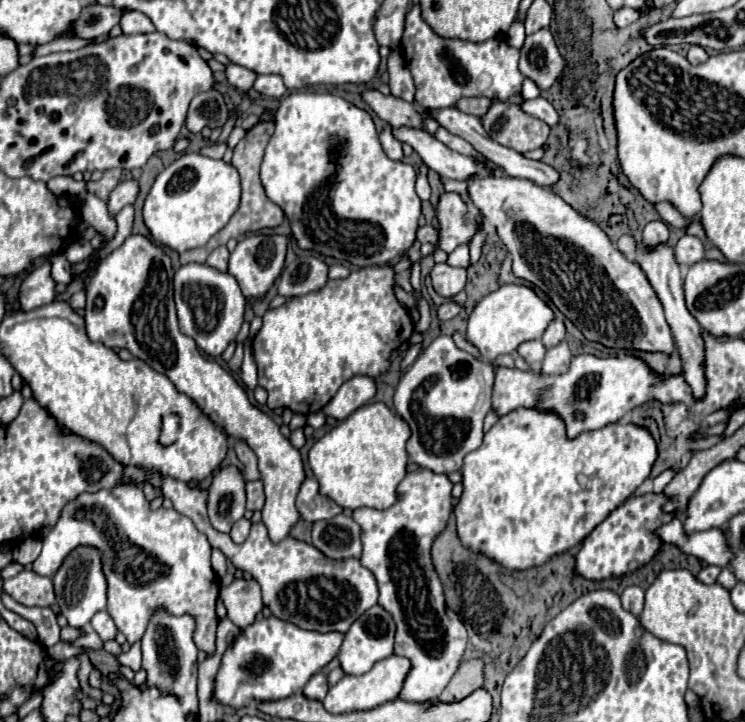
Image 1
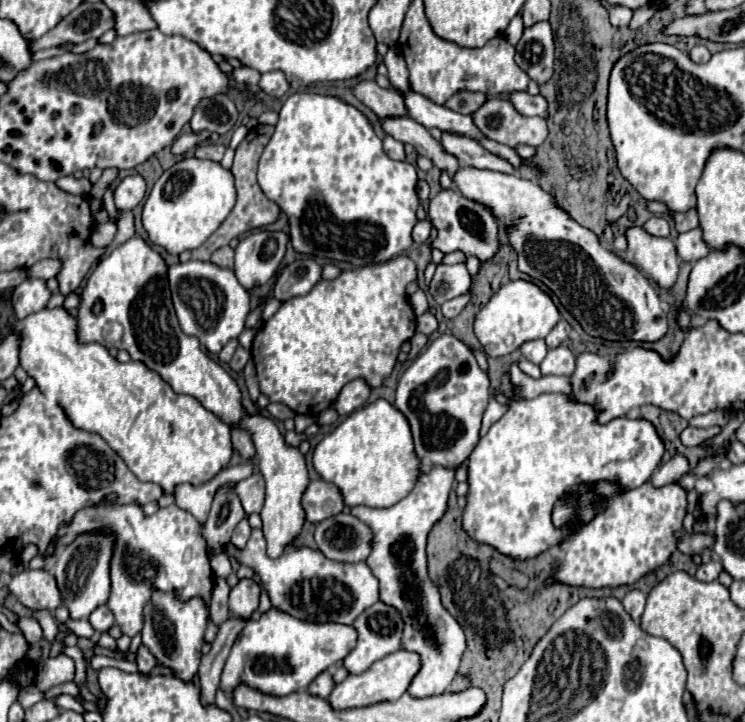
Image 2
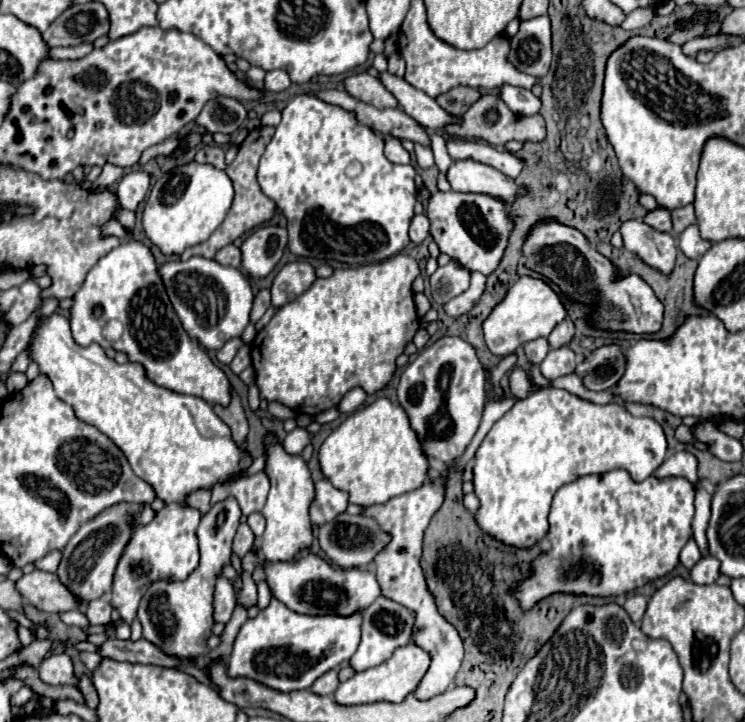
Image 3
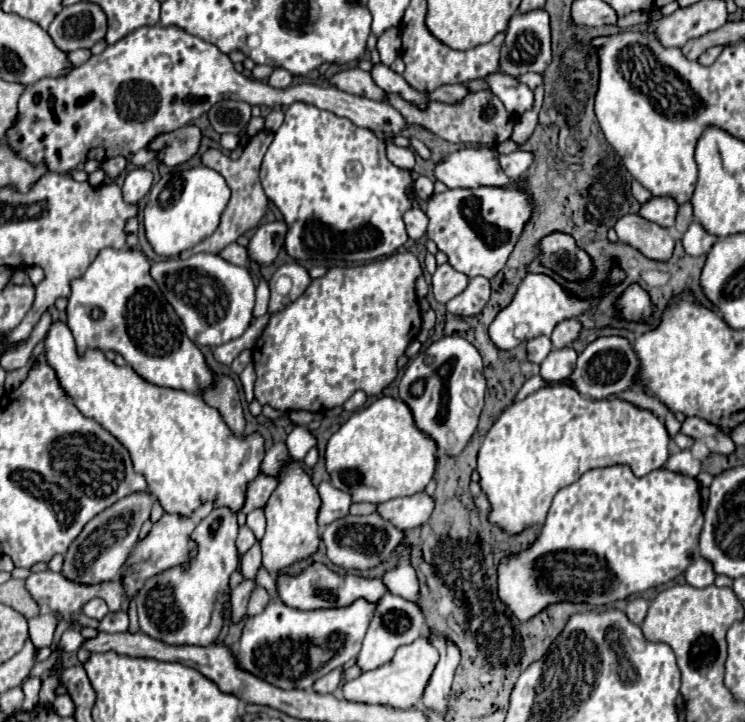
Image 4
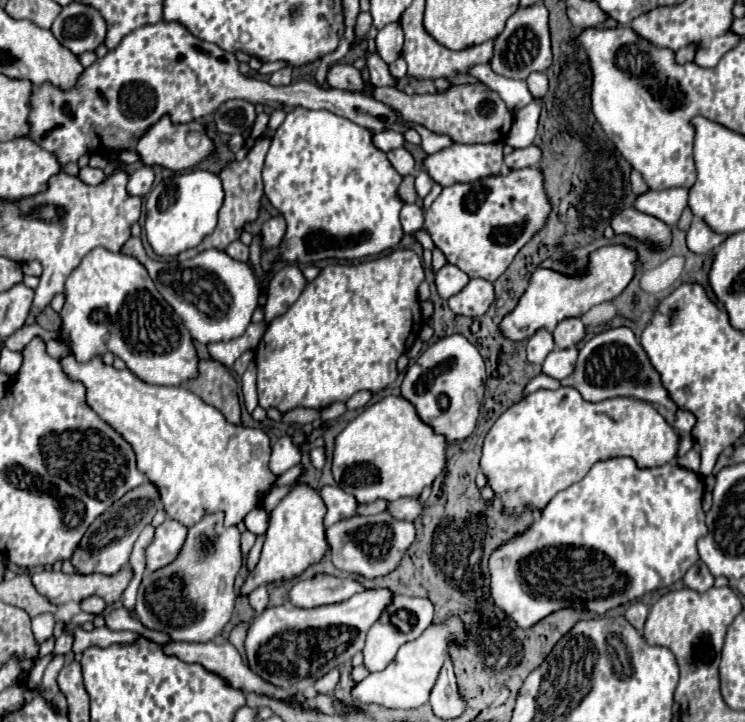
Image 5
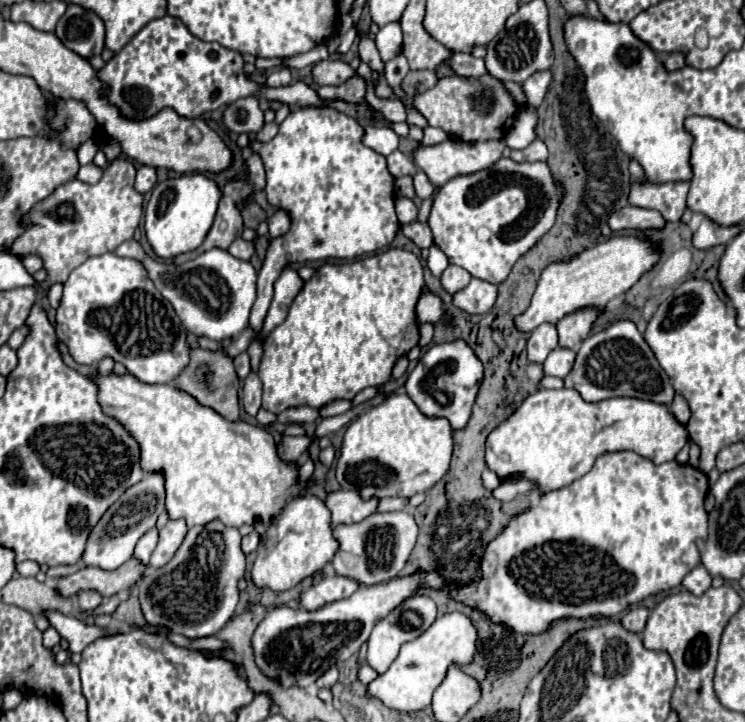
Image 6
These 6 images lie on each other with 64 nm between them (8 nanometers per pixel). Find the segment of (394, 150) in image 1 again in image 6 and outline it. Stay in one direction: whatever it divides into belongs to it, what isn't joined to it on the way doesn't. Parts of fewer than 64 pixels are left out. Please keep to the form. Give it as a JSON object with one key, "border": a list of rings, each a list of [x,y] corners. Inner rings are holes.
{"border":[[[400,150],[392,152],[386,160],[388,160],[388,170],[390,170],[390,174],[392,174],[394,178],[400,178],[400,176],[406,176],[406,174],[416,176],[416,172],[418,172],[416,166],[414,166],[414,162],[410,160],[410,156],[402,154]]]}

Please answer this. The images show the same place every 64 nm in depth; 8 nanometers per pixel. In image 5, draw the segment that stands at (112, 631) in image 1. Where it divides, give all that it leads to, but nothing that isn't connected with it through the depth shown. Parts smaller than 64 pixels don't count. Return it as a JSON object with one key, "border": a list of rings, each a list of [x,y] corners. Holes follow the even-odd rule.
{"border":[[[90,596],[80,602],[80,608],[84,612],[92,612],[92,614],[100,614],[104,610],[104,606],[106,606],[106,602],[100,596]]]}

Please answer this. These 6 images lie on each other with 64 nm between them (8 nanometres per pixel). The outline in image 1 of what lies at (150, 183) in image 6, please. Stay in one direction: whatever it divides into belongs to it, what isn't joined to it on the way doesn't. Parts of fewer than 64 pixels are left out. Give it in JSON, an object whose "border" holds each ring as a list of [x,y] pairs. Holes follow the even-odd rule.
{"border":[[[134,178],[122,180],[122,182],[110,192],[110,204],[108,204],[110,216],[118,214],[118,212],[120,212],[124,206],[128,206],[128,204],[134,204],[136,198],[138,198],[138,194],[140,194],[140,186],[138,186],[138,182],[136,182]]]}

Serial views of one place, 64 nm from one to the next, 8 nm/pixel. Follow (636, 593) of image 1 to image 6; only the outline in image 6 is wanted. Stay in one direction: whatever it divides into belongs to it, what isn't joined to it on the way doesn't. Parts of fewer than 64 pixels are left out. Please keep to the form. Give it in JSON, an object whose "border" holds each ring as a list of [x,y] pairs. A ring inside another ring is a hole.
{"border":[[[632,608],[630,612],[626,612],[622,616],[622,626],[634,634],[642,634],[642,630],[646,628],[646,620],[648,620],[648,610],[644,608]]]}

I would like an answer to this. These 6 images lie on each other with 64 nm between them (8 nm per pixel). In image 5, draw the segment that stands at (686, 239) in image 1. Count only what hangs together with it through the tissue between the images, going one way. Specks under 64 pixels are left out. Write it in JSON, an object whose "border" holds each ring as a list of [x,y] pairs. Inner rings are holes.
{"border":[[[696,220],[688,230],[688,248],[696,254],[706,254],[718,248],[728,236],[714,232],[704,220]]]}

